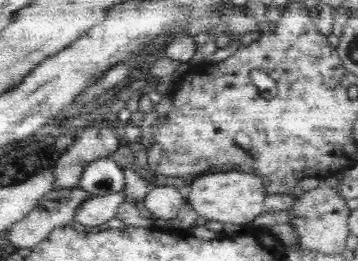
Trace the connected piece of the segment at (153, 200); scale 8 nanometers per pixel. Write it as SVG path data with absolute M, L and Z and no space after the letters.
M174 186L154 187L140 204L152 213L153 219L176 219L187 203Z

